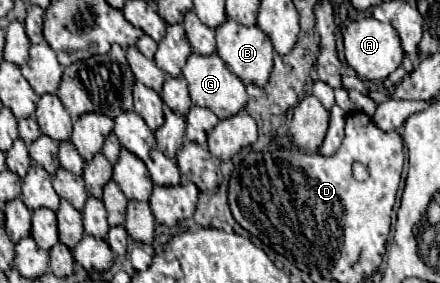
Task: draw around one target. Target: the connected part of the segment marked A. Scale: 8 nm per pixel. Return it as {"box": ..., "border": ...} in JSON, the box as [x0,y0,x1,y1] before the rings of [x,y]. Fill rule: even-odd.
{"box":[344,16,404,80],"border":[[[372,16],[354,20],[346,26],[344,54],[346,54],[346,62],[356,70],[356,74],[366,80],[386,80],[388,74],[392,74],[402,64],[402,56],[404,56],[398,32],[390,24],[378,22]]]}

